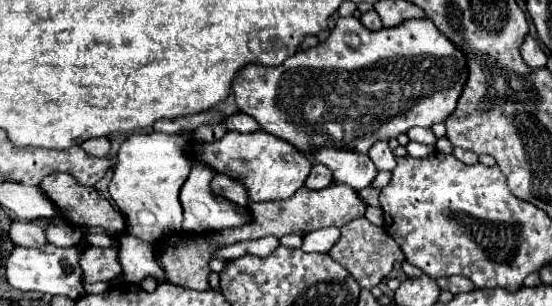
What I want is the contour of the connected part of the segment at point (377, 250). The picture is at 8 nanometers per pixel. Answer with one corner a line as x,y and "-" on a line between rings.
357,218
357,220
351,220
347,226
343,226
341,238
329,250
329,256
335,262
339,262
343,268
347,268
349,274
353,274
353,278
357,278
359,286
367,288
367,290
379,286
379,282
391,274
393,266
397,262
401,264
405,260
397,242
383,228
373,226
367,218

